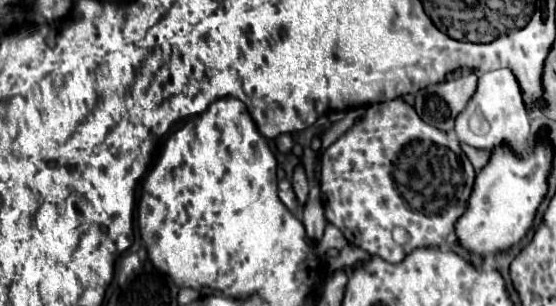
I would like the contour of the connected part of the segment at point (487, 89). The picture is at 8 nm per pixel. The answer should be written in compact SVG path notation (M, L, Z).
M496 69L480 75L476 93L466 109L456 117L456 135L462 143L478 149L490 151L500 143L508 143L516 153L524 153L530 135L530 117L520 83L516 83L516 75L512 75L510 69Z

